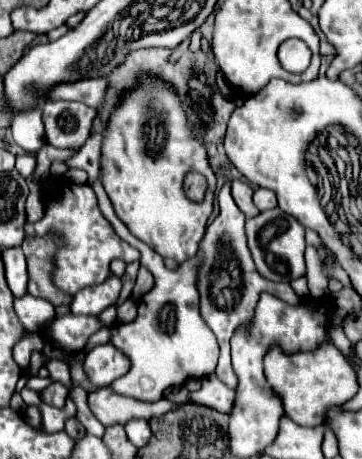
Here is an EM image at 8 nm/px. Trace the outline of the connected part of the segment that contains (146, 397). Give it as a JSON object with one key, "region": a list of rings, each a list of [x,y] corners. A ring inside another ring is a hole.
{"region":[[[94,180],[90,182],[90,188],[96,192],[96,198],[98,198],[98,206],[100,206],[100,212],[108,218],[108,222],[114,226],[116,234],[126,240],[128,244],[132,244],[134,248],[140,250],[142,258],[140,262],[154,274],[156,278],[156,284],[150,292],[146,292],[142,298],[140,298],[140,304],[138,304],[138,316],[136,320],[128,322],[128,324],[114,324],[112,326],[112,332],[110,332],[110,342],[130,358],[132,366],[130,370],[118,378],[116,382],[110,384],[110,388],[116,392],[116,394],[122,394],[122,396],[132,396],[136,400],[142,400],[142,402],[158,402],[164,398],[164,392],[168,388],[174,388],[174,386],[182,386],[188,378],[204,378],[204,376],[210,376],[216,368],[216,362],[218,362],[218,342],[216,342],[216,336],[212,334],[212,330],[204,324],[204,320],[200,318],[200,312],[198,312],[198,296],[196,296],[196,260],[200,260],[198,256],[194,260],[188,260],[184,262],[178,270],[168,270],[164,266],[164,260],[160,254],[156,254],[152,248],[148,248],[144,242],[140,242],[138,238],[134,238],[128,228],[122,224],[122,220],[116,216],[114,208],[112,208],[112,202],[102,186],[102,180]]]}

